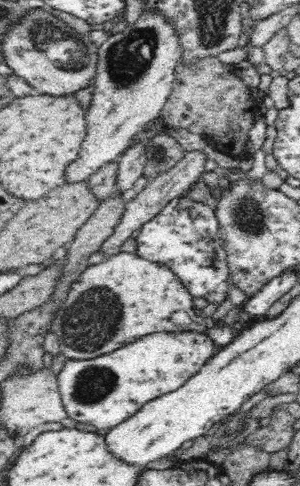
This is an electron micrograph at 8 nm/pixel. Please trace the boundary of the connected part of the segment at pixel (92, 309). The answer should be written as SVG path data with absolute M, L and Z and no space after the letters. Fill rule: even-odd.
M121 252L102 263L87 267L79 275L73 282L61 309L57 311L57 317L53 321L53 331L59 340L63 357L67 357L68 360L87 361L87 359L95 359L107 355L107 353L113 353L151 333L173 333L183 329L204 333L207 328L204 326L204 317L200 312L194 305L190 293L184 289L183 284L169 269L146 259L143 260L135 253ZM179 310L185 311L191 319L183 327L179 327L169 320L169 317Z

